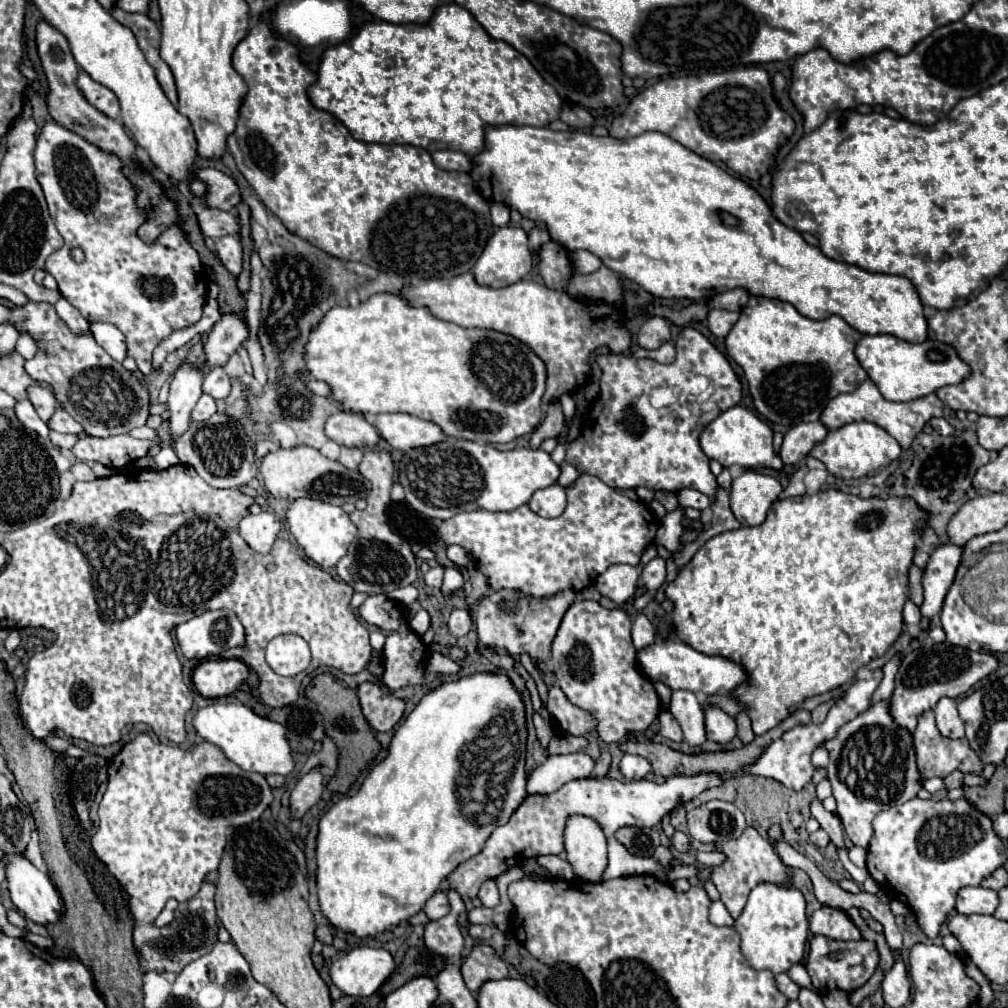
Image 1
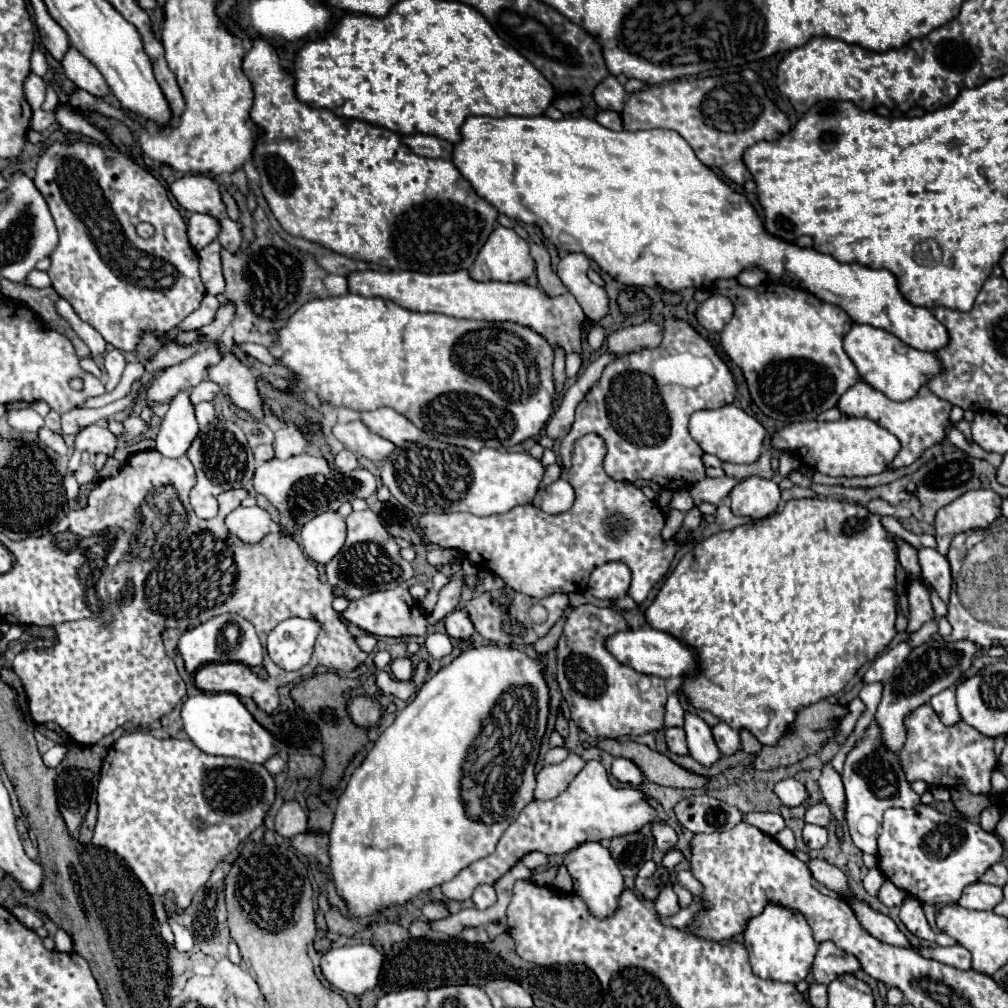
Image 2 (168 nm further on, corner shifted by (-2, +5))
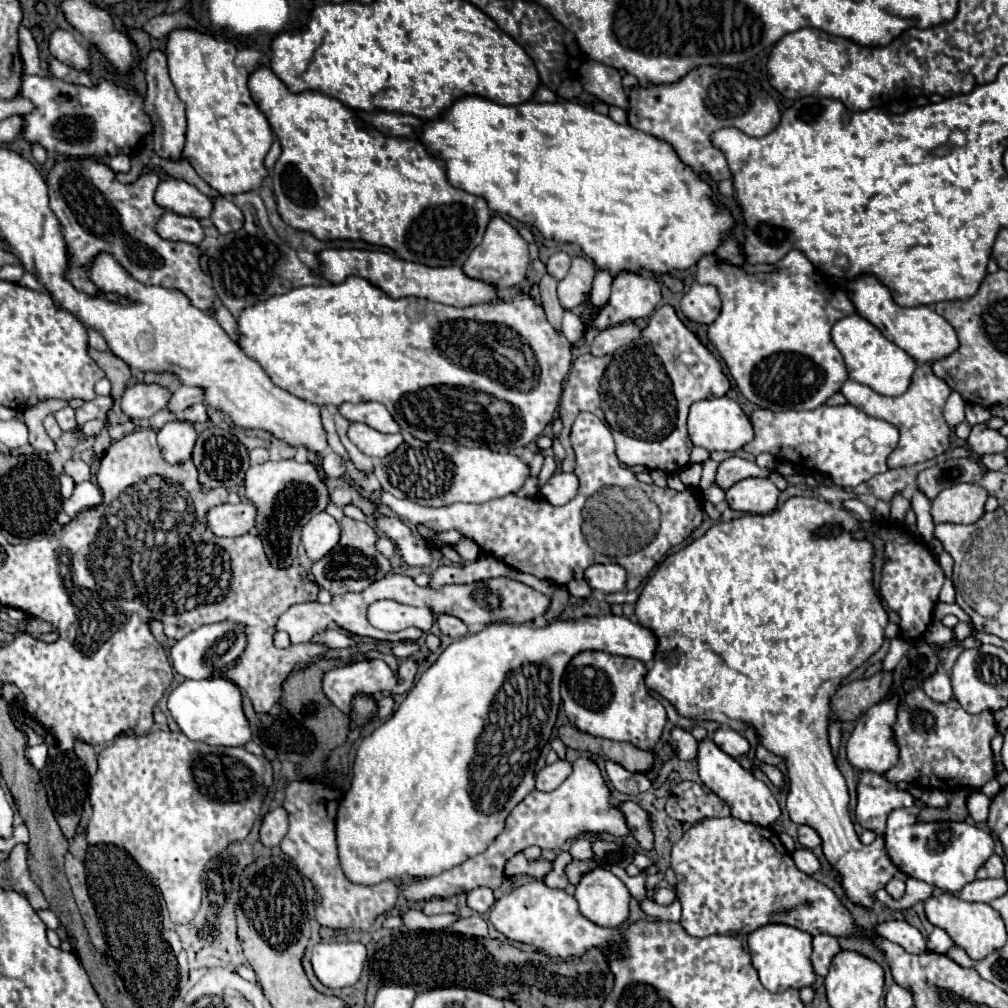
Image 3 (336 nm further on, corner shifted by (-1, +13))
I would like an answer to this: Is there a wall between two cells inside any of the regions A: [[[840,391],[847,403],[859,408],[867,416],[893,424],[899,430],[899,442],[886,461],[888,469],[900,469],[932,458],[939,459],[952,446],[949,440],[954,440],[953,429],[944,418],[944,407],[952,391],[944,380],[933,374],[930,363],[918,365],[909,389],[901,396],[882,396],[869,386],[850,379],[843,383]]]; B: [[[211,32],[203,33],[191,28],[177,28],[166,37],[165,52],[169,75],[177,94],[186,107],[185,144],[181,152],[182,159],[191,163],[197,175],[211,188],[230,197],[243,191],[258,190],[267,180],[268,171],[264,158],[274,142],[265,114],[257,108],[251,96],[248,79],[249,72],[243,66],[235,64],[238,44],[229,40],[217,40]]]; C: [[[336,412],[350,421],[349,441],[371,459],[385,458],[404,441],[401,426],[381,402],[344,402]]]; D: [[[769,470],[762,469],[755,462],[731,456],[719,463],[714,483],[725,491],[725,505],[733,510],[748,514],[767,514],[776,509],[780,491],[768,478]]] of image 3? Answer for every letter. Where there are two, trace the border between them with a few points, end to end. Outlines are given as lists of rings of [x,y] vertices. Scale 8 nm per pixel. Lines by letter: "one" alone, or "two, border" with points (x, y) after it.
A: one
B: one
C: two, border (350, 422), (361, 421), (379, 431), (402, 433)
D: two, border (767, 477), (744, 477), (733, 483), (725, 491)

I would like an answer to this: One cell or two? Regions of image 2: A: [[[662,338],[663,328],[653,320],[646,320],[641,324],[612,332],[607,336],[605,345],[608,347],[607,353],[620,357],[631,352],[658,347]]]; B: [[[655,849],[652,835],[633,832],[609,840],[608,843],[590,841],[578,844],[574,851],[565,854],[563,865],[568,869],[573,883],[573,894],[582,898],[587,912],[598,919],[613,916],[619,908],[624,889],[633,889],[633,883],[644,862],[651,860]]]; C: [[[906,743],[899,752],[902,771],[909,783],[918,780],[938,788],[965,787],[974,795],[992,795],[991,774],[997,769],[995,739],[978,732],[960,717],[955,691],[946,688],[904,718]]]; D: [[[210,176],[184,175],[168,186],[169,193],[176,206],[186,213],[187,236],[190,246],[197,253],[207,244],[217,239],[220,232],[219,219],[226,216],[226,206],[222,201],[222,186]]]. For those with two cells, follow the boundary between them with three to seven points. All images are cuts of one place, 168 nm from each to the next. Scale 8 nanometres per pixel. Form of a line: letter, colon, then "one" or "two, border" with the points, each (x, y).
A: one
B: two, border (606, 844), (617, 866), (626, 887)
C: two, border (929, 703), (937, 717), (944, 723), (952, 724), (960, 720)
D: two, border (186, 214), (189, 212), (206, 213), (218, 219)

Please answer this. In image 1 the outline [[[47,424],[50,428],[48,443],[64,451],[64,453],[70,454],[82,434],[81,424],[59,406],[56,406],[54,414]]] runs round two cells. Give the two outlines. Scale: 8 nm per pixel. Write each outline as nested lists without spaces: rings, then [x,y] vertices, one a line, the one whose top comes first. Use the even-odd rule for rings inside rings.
[[[56,406],[54,414],[47,422],[48,428],[52,431],[65,434],[82,434],[82,426],[74,420],[69,413],[59,406]]]
[[[50,430],[48,443],[59,448],[66,454],[70,454],[76,442],[79,440],[79,434],[65,434]]]

